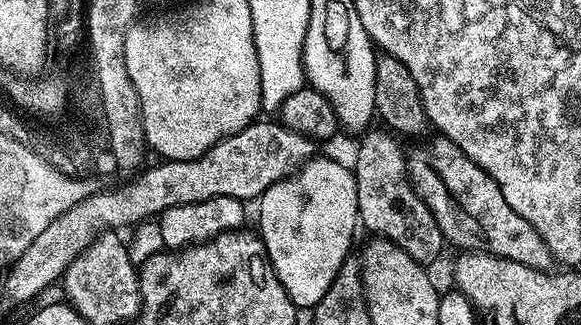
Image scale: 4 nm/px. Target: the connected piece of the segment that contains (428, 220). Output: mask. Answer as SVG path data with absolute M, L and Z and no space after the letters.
M369 128L360 135L357 159L351 169L357 181L357 216L362 227L378 239L393 242L403 252L422 264L430 264L447 246L443 232L427 204L417 194L409 176L407 154L401 151L402 143L388 129Z

